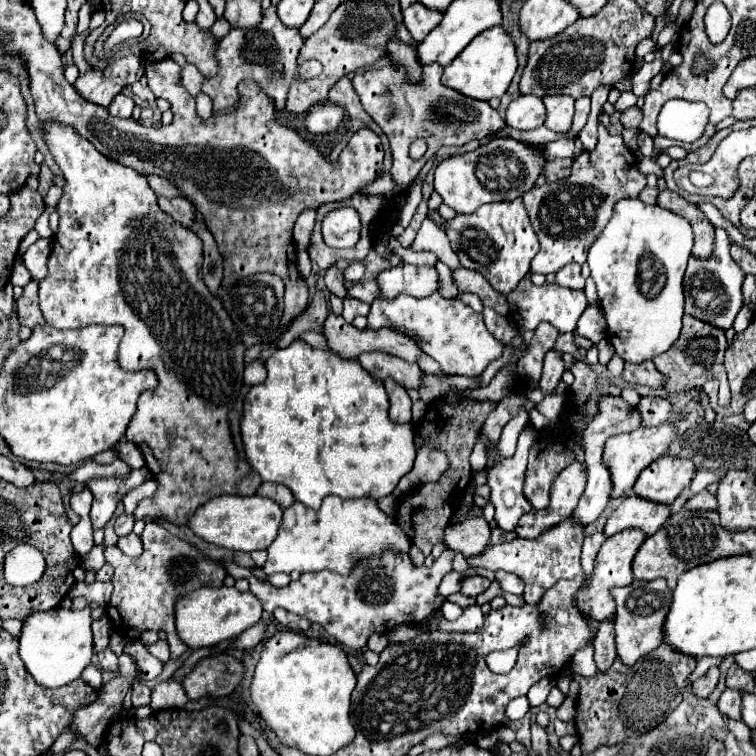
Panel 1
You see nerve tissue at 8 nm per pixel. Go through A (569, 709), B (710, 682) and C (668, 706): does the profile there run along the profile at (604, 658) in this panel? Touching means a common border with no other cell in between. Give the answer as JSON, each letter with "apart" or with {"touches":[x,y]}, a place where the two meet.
{"A":"apart","B":"apart","C":{"touches":[609,667]}}

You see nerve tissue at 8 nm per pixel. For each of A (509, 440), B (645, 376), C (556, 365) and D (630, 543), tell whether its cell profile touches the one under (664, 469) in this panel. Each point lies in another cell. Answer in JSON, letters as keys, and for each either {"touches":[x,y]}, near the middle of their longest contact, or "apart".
{"A":"apart","B":"apart","C":"apart","D":"apart"}

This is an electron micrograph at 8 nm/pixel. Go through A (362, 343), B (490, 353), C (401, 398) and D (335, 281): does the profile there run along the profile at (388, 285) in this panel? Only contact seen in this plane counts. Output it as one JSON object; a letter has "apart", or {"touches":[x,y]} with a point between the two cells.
{"A":"apart","B":{"touches":[407,294]},"C":"apart","D":"apart"}

